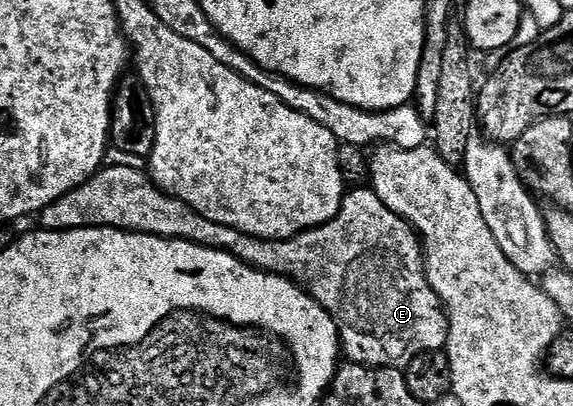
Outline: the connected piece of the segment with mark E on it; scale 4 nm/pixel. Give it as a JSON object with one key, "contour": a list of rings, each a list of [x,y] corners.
{"contour":[[[127,164],[131,166],[111,166],[104,165],[102,170],[89,180],[85,180],[85,184],[81,184],[77,188],[73,188],[73,192],[65,192],[65,196],[61,196],[61,200],[53,200],[53,204],[49,204],[44,210],[39,211],[37,215],[38,225],[45,230],[80,230],[83,226],[108,226],[114,230],[132,230],[138,234],[152,234],[153,236],[161,236],[162,238],[180,238],[186,242],[193,244],[201,244],[202,246],[211,246],[215,250],[224,250],[229,252],[237,260],[248,262],[250,266],[254,266],[256,270],[265,270],[268,274],[282,274],[285,278],[290,278],[292,282],[298,284],[303,290],[307,291],[312,298],[317,300],[317,304],[321,304],[321,308],[325,310],[335,322],[336,328],[339,330],[339,345],[341,354],[348,362],[356,362],[362,366],[374,366],[382,368],[385,366],[402,367],[410,362],[418,354],[427,351],[442,351],[447,344],[447,314],[443,311],[443,305],[439,302],[437,292],[433,292],[433,288],[427,279],[425,272],[425,264],[423,263],[423,243],[418,234],[415,233],[413,227],[405,221],[401,216],[397,216],[397,212],[393,212],[378,196],[375,191],[370,188],[351,188],[343,195],[343,203],[335,216],[325,224],[315,226],[311,230],[302,230],[300,234],[294,234],[291,238],[258,238],[257,236],[249,236],[245,232],[241,232],[237,228],[229,228],[225,224],[217,224],[214,220],[205,220],[205,216],[201,216],[201,212],[193,212],[193,208],[189,208],[189,204],[185,204],[181,200],[177,200],[173,196],[169,196],[160,188],[150,173],[138,170],[138,165]]]}

